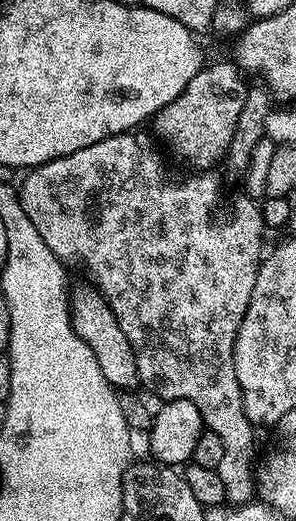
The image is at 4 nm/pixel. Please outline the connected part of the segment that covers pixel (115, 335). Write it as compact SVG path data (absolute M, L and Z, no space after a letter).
M84 282L80 288L72 287L69 292L69 303L73 330L79 335L81 342L85 342L85 346L89 346L89 350L93 350L93 358L97 358L97 366L101 366L101 374L105 374L105 378L111 383L111 387L116 390L124 390L123 388L131 388L127 390L138 389L135 387L140 387L141 381L135 355L129 346L129 338L125 338L121 326L117 326L117 318L113 314L113 310L109 310L109 302L105 302L105 298L99 293L98 288L87 282Z

